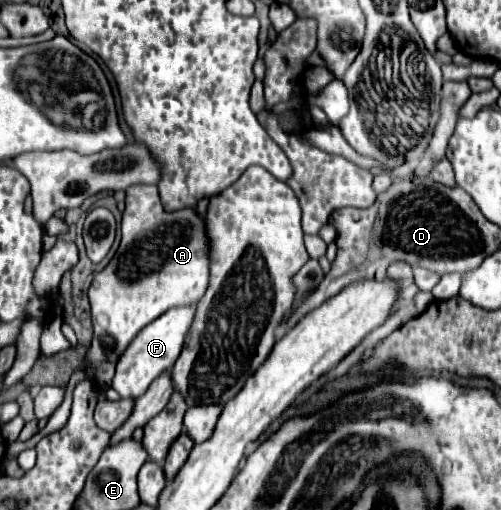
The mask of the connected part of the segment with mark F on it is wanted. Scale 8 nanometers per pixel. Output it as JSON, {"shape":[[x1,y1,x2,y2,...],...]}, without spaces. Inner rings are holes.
{"shape":[[196,303,168,309,156,321,146,325,146,329,142,329,142,333,128,345,126,353,116,363,116,375,112,379,112,387,120,393,120,397,140,397,156,377,160,377,164,371,170,371,184,347,186,335,194,321,194,311]]}

